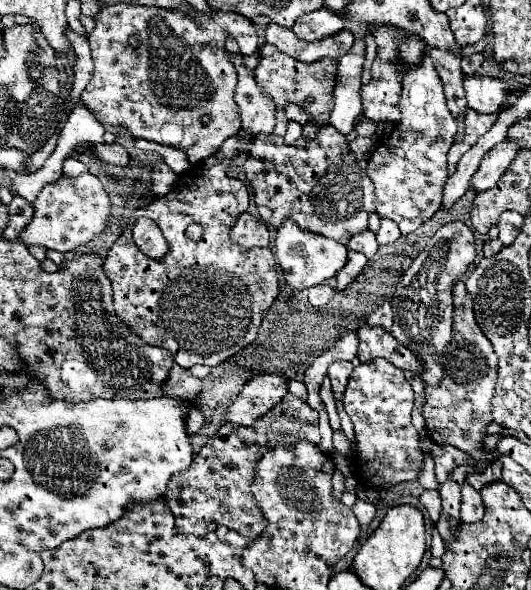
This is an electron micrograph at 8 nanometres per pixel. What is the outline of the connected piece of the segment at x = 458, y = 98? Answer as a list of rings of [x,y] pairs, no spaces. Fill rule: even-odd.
[[[429,49],[429,53],[445,89],[447,107],[455,117],[461,117],[461,113],[467,109],[465,91],[463,91],[463,73],[459,67],[461,57],[443,53],[443,49]]]

